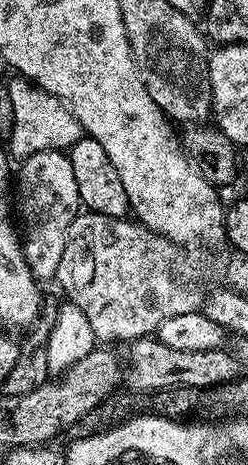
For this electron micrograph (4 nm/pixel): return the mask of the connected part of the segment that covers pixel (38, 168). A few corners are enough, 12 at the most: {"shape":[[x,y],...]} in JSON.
{"shape":[[70,154],[22,160],[23,256],[54,280],[80,214]]}

